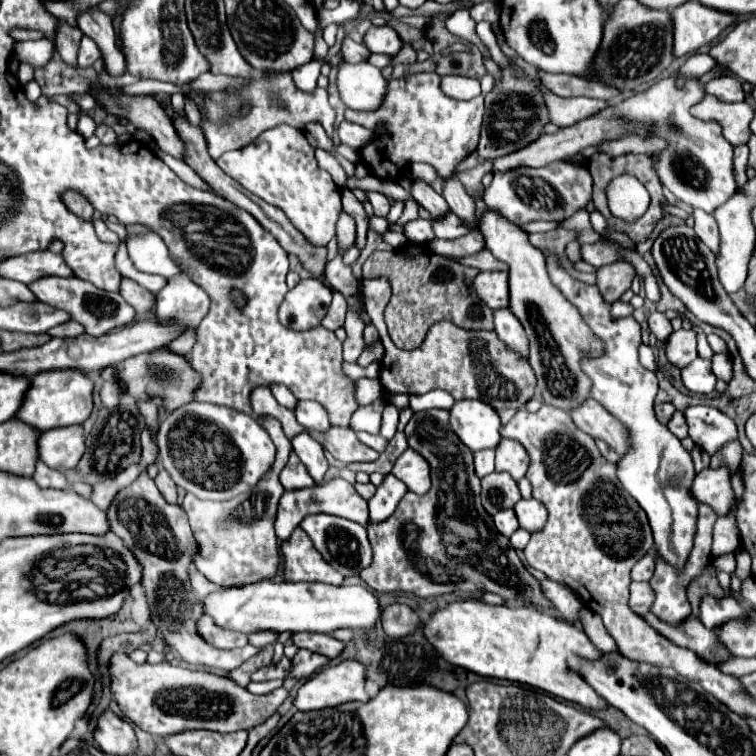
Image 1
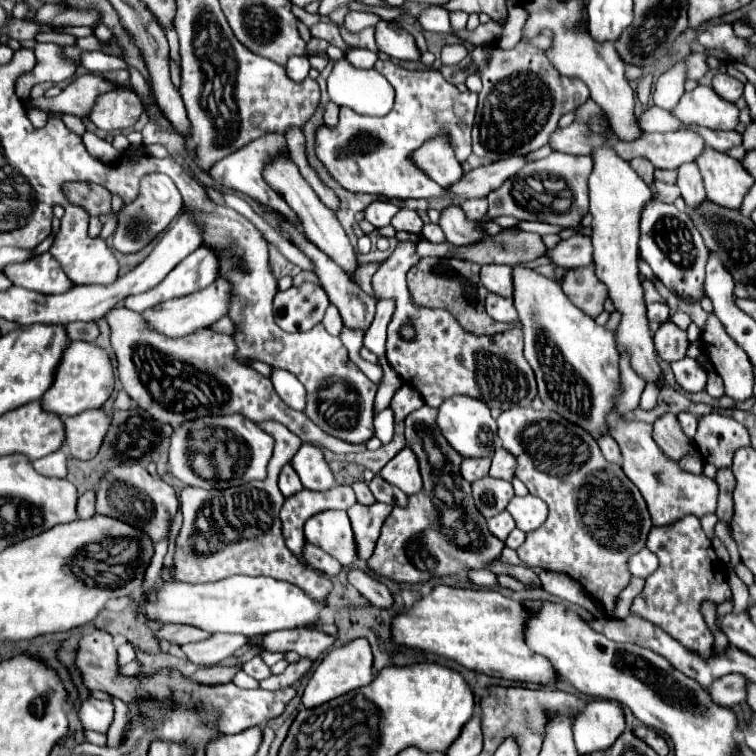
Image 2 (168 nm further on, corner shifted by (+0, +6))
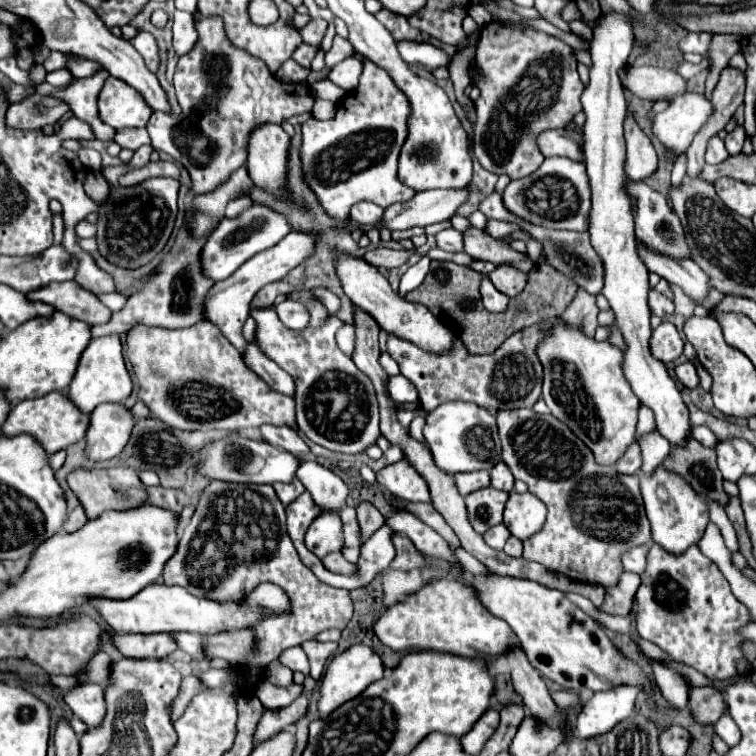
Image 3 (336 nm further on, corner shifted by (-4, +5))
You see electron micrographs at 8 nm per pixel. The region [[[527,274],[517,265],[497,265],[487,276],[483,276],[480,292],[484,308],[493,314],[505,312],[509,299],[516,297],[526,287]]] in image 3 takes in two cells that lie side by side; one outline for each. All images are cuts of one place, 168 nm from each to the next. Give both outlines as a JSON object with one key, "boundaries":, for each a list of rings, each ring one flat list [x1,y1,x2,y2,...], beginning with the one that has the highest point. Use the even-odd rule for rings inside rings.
{"boundaries":[[[502,264,488,274,495,288,509,299,516,297,526,287,527,274,517,265]],[[483,276,480,285,481,298,484,308,493,314,505,312,508,308,509,298,502,292,498,291,490,278]]]}

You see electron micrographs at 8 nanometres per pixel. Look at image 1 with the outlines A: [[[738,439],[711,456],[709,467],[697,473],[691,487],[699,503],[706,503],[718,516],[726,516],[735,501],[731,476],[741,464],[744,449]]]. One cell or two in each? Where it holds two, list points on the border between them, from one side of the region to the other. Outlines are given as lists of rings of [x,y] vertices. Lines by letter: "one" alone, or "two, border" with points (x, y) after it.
A: two, border (709, 467), (726, 465), (732, 474)

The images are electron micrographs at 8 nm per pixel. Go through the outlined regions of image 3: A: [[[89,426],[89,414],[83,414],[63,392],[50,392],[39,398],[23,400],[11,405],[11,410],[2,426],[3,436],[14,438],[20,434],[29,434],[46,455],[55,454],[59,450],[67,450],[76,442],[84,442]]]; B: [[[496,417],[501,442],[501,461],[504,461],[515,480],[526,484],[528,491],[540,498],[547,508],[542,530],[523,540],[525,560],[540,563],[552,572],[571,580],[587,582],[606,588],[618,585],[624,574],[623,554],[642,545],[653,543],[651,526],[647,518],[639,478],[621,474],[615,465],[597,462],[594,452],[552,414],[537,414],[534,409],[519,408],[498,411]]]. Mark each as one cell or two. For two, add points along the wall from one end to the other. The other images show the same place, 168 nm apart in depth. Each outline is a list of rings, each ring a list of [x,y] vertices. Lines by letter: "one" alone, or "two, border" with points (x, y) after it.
A: one
B: one

